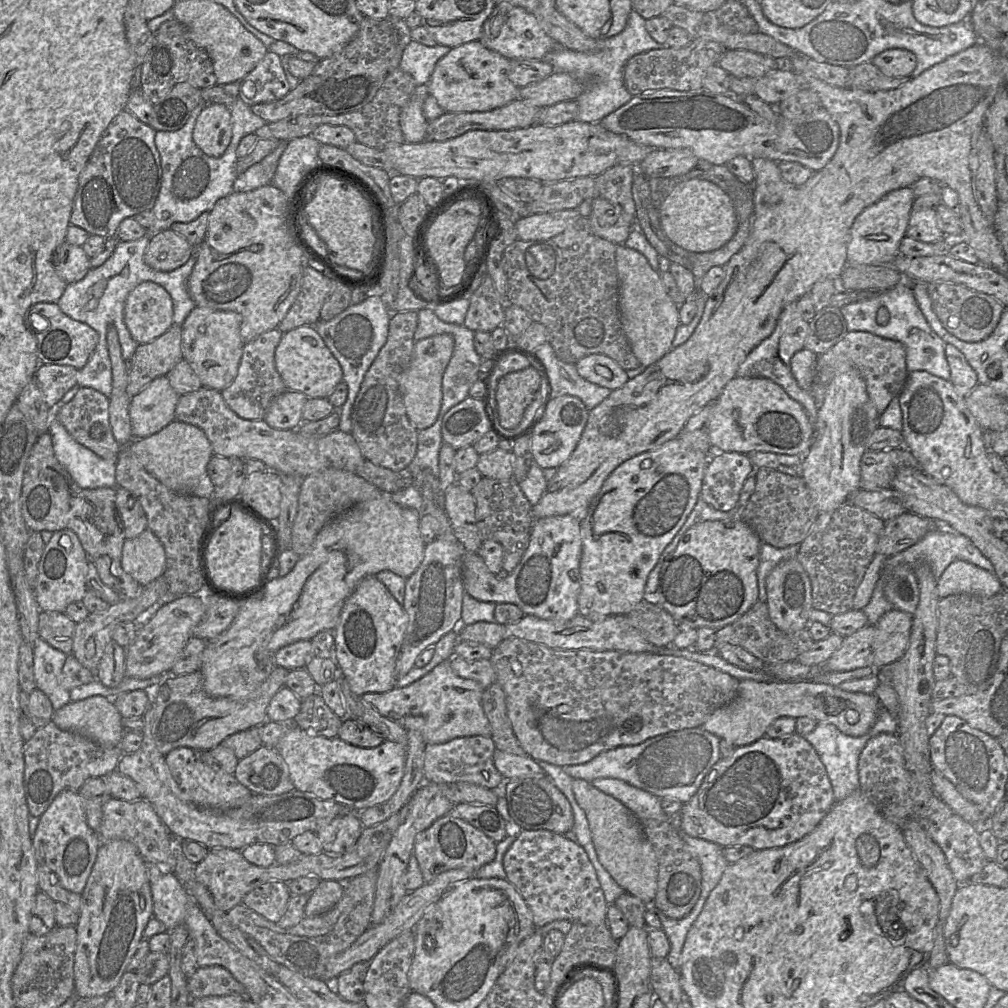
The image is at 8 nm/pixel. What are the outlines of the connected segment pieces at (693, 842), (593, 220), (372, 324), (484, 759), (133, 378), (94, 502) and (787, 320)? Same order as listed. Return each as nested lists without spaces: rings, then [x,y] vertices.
[[[679,830],[680,836],[697,858],[702,871],[702,883],[700,896],[692,909],[696,909],[699,901],[706,902],[711,891],[719,883],[725,869],[728,866],[723,854],[723,847],[701,838],[689,836],[683,830]]]
[[[601,196],[594,198],[591,206],[589,221],[594,234],[616,245],[623,244],[633,226],[623,219],[620,210]]]
[[[375,292],[369,296],[363,302],[357,305],[350,305],[345,311],[334,317],[329,321],[319,320],[315,325],[303,325],[303,326],[314,326],[316,331],[324,340],[327,347],[330,349],[334,357],[338,360],[343,370],[343,382],[348,387],[348,395],[344,405],[339,409],[340,424],[338,429],[345,433],[352,433],[352,420],[351,411],[356,400],[356,397],[360,391],[364,376],[380,349],[384,346],[388,338],[389,324],[391,319],[391,313],[384,305],[381,296]]]
[[[488,736],[454,738],[442,744],[427,744],[424,757],[424,781],[436,784],[465,782],[495,789],[504,777],[494,765],[495,743]]]
[[[182,326],[170,329],[146,344],[137,346],[129,362],[127,392],[132,398],[153,380],[167,374],[183,359]]]
[[[50,433],[39,434],[27,461],[22,486],[21,509],[28,529],[31,532],[72,530],[89,558],[101,555],[111,558],[111,572],[119,580],[119,594],[121,598],[131,599],[143,587],[121,566],[125,536],[123,523],[116,513],[115,494],[115,488],[80,488],[56,458]]]
[[[796,302],[788,304],[781,312],[772,334],[756,346],[737,369],[736,376],[742,378],[763,377],[770,379],[779,386],[805,410],[809,420],[816,424],[817,404],[809,391],[803,390],[791,373],[790,363],[793,355],[804,349],[805,340],[809,333],[809,322],[805,321]]]

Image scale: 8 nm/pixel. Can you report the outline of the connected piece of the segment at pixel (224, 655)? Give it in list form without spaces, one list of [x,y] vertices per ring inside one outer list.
[[[391,494],[359,503],[326,524],[315,538],[311,549],[284,577],[271,579],[265,591],[240,603],[232,624],[218,637],[207,640],[202,653],[200,671],[204,690],[212,697],[228,697],[235,701],[248,701],[252,694],[269,677],[275,666],[275,654],[284,646],[300,640],[311,640],[322,631],[334,631],[339,623],[345,601],[359,582],[368,575],[383,570],[408,579],[420,566],[425,555],[425,543],[420,532],[421,514],[395,503]]]

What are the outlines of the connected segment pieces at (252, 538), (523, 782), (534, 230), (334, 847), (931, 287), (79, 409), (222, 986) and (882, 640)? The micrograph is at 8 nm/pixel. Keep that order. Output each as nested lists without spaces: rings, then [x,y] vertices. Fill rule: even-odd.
[[[233,507],[230,517],[215,531],[207,548],[207,564],[212,580],[230,593],[254,586],[263,567],[263,537],[262,525],[238,507]]]
[[[547,775],[507,780],[506,800],[510,817],[521,830],[548,830],[563,835],[573,828],[571,805]]]
[[[577,209],[529,214],[515,222],[518,239],[547,240],[562,233],[581,216]]]
[[[350,810],[335,817],[315,833],[322,844],[323,852],[343,854],[356,843],[363,828],[358,812]]]
[[[947,282],[928,283],[927,290],[932,300],[934,312],[943,327],[965,342],[980,342],[988,338],[1006,309],[994,297],[959,284]]]
[[[79,387],[71,401],[67,404],[60,404],[54,409],[54,418],[79,444],[105,460],[116,461],[122,447],[113,436],[108,406],[109,398],[107,396],[90,387]]]
[[[221,966],[198,967],[187,978],[191,1001],[209,996],[245,996],[245,987]]]
[[[895,608],[877,621],[872,662],[875,671],[903,656],[909,644],[911,626],[912,615]]]

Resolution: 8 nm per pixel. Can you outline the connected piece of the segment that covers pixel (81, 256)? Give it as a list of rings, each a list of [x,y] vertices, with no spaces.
[[[63,242],[53,254],[53,265],[67,283],[82,280],[91,269],[90,259],[83,248]]]

